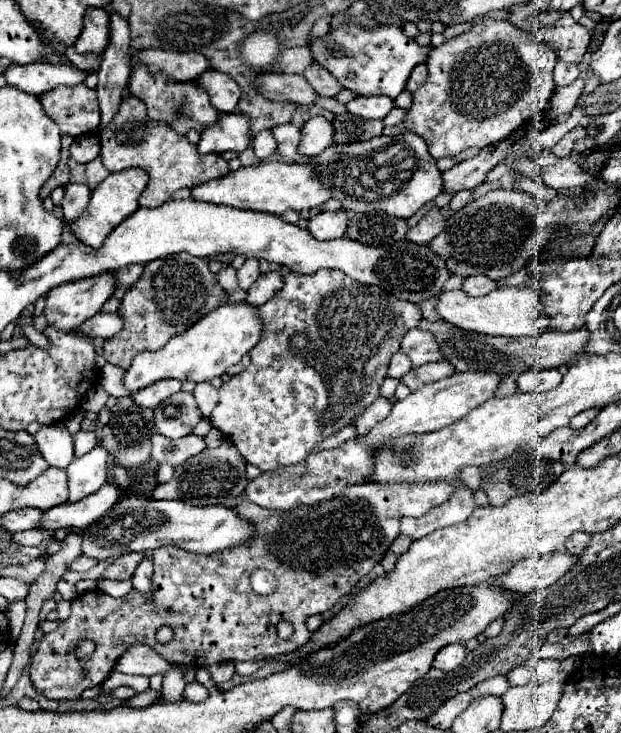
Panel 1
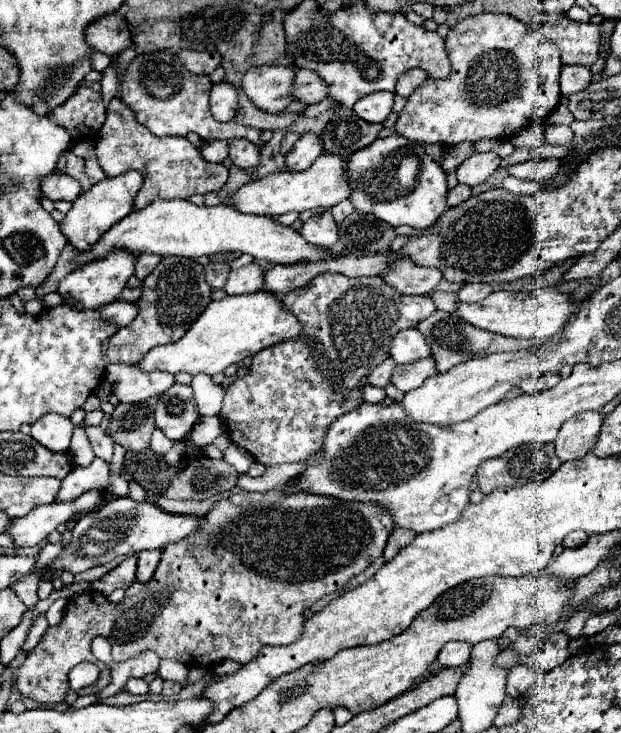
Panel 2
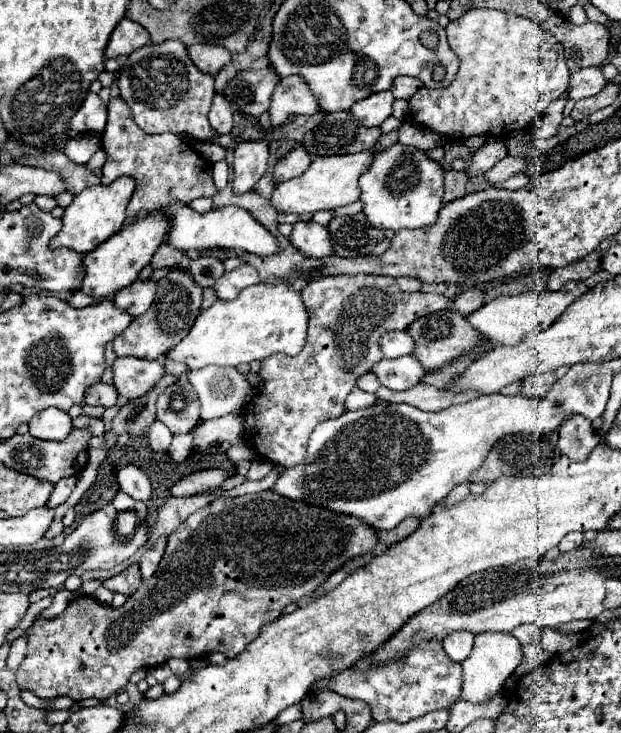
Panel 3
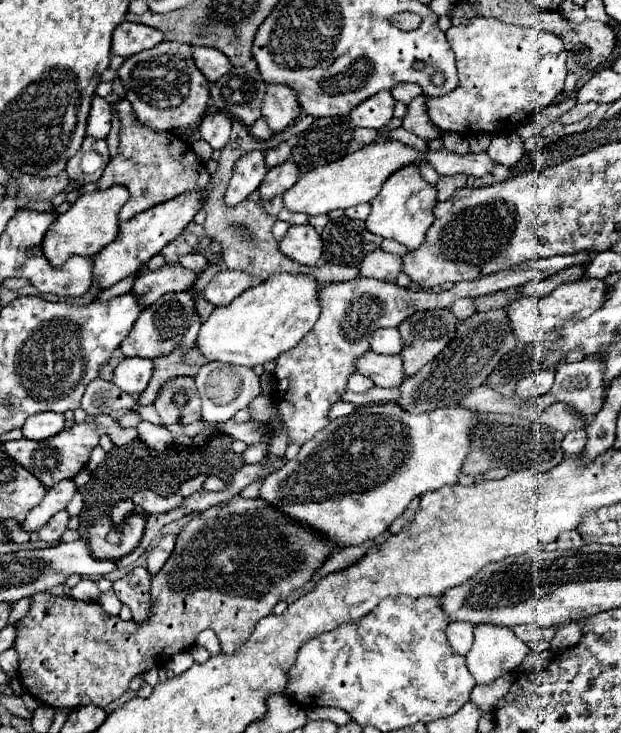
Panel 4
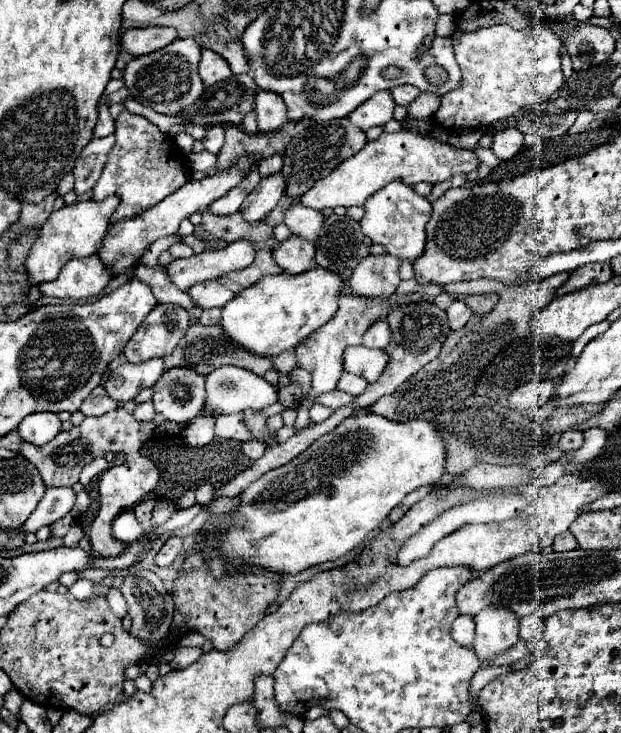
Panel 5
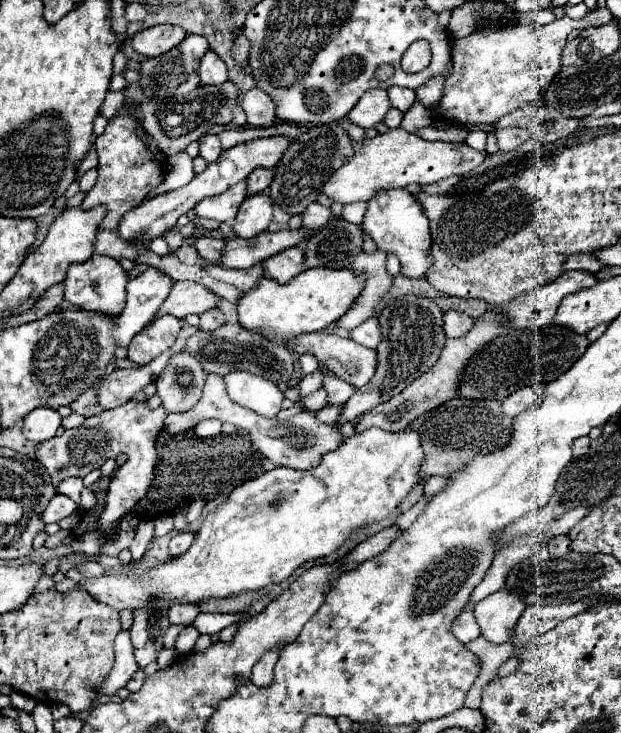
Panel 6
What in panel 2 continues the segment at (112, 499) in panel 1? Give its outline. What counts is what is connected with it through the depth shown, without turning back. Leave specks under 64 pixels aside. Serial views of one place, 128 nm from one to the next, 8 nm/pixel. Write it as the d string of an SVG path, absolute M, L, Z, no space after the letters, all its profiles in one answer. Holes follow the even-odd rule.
M100 490L86 492L72 502L52 502L40 508L34 508L26 516L12 518L4 530L16 546L34 546L46 540L46 536L56 530L60 524L70 522L76 514L88 514L104 502Z

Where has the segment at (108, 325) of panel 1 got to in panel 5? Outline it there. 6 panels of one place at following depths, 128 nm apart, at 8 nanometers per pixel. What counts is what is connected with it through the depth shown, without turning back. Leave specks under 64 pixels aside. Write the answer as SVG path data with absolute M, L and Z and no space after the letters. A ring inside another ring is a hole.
M238 240L220 250L174 260L168 266L168 274L172 276L174 284L186 292L186 288L190 288L192 284L220 278L226 272L246 268L248 264L252 264L254 258L256 258L256 246L248 240Z

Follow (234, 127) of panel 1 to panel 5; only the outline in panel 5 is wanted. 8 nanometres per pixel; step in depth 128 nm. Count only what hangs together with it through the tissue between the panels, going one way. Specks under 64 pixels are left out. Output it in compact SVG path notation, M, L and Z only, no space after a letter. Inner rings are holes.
M252 168L248 172L248 176L236 188L232 188L226 196L222 196L216 202L212 202L208 206L208 212L216 214L216 216L230 216L230 214L238 212L240 206L242 206L242 202L244 202L244 198L256 188L258 182L260 182L260 174L258 174L256 168Z

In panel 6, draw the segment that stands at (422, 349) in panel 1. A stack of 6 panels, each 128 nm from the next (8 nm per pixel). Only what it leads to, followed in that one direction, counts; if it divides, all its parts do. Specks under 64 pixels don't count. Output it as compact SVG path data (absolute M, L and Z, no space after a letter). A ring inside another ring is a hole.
M372 316L368 320L364 320L358 328L352 330L352 336L350 336L354 342L362 344L362 346L368 346L368 348L376 348L378 342L380 342L380 326L378 326L378 318Z

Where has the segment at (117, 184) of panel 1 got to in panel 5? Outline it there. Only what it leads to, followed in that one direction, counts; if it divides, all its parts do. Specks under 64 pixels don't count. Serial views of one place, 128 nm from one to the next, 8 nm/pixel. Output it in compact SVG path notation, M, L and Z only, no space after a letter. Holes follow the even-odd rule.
M108 196L102 202L74 202L70 206L64 206L50 214L50 218L44 222L36 242L32 244L26 260L26 276L28 276L28 288L42 282L52 282L60 268L72 260L72 258L86 258L98 252L102 238L108 232L110 216L118 206L118 196Z

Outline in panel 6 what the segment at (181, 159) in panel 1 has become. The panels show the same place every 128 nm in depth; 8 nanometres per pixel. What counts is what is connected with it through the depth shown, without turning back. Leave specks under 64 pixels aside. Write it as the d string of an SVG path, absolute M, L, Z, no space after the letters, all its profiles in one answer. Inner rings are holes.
M120 114L116 118L112 118L104 130L102 136L96 138L96 150L98 150L98 180L92 186L92 190L86 194L86 198L82 200L80 208L82 210L90 210L98 204L106 206L106 216L100 224L100 228L108 228L108 230L116 230L120 218L136 208L144 196L154 190L156 186L162 184L166 170L154 162L150 158L148 148L144 148L146 144L142 142L142 138L136 134L136 122L132 120L132 116L128 114Z

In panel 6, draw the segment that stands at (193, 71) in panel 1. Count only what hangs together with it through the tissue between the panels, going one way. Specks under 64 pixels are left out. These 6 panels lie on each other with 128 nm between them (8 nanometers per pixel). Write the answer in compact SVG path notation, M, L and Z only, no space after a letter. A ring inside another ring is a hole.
M208 50L206 56L202 58L198 72L200 72L200 84L204 86L218 86L228 78L226 64L212 50Z

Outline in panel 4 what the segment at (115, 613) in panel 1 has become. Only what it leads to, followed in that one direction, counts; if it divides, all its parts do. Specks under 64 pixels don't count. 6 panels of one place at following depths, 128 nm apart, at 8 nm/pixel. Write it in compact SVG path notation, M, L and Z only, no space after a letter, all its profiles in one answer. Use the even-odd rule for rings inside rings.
M236 496L236 498L232 498L232 500L226 502L226 504L216 504L214 508L208 508L206 512L198 514L198 516L180 532L172 556L168 558L168 562L164 564L164 568L152 578L152 604L154 604L154 608L152 608L152 618L150 618L148 624L138 626L134 620L124 622L124 620L120 620L118 616L108 616L108 614L102 610L102 606L100 606L98 602L82 602L82 600L74 600L72 596L52 596L50 592L40 592L40 594L36 594L36 596L30 596L30 610L28 610L28 614L26 614L24 618L20 618L20 620L16 622L16 640L14 640L14 644L12 644L12 648L14 648L16 654L18 654L18 678L20 678L22 686L24 686L24 690L30 692L38 702L42 702L42 704L46 704L46 706L52 706L52 708L76 708L76 706L90 706L90 704L92 704L92 706L106 708L108 704L112 704L116 698L120 698L120 696L128 690L128 684L130 684L130 680L132 680L136 674L144 674L144 672L148 672L150 668L162 668L162 666L170 660L172 654L190 648L192 642L194 642L194 638L196 638L202 630L206 630L206 628L210 628L210 630L216 632L216 636L218 636L218 640L220 640L222 652L224 652L224 654L232 654L236 648L240 648L240 646L250 638L250 634L252 634L254 626L258 624L258 620L264 618L264 616L268 616L268 614L272 612L272 608L274 608L276 602L286 600L286 598L290 596L292 590L300 588L302 584L306 584L306 582L312 578L312 574L322 566L322 562L328 558L330 552L334 552L334 546L332 546L330 542L322 540L322 538L316 536L312 530L290 522L282 512L278 512L278 510L272 508L272 506L268 506L268 504L266 504L264 500L260 500L260 498L246 500L246 498Z

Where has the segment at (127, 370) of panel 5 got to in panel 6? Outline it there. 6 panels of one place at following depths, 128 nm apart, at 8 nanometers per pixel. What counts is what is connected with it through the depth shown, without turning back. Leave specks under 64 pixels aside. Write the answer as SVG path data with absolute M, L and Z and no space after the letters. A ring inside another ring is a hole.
M186 324L180 331L176 344L164 352L162 356L158 356L156 360L152 360L150 364L138 368L138 370L112 370L98 386L96 386L96 396L98 396L98 404L102 408L116 408L128 400L134 398L136 392L144 390L144 386L152 380L158 378L158 374L162 372L162 368L168 364L170 356L176 354L178 350L182 350L184 342L200 327L190 326Z

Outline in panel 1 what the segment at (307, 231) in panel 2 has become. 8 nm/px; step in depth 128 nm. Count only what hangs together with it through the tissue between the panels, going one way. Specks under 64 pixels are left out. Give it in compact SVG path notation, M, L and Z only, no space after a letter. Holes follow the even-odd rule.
M320 212L312 220L308 220L308 232L316 240L334 240L334 238L344 238L348 226L346 212Z

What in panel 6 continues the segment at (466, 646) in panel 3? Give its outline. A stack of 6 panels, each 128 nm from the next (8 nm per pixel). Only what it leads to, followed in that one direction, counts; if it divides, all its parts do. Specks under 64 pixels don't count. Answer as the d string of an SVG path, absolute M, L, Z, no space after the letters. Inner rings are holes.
M472 610L460 612L460 614L456 616L454 624L452 624L452 632L454 632L454 636L456 636L462 644L466 644L466 642L470 642L470 640L476 640L476 638L480 636L480 628L478 628L478 624L476 624L476 620L474 620L474 612L472 612Z

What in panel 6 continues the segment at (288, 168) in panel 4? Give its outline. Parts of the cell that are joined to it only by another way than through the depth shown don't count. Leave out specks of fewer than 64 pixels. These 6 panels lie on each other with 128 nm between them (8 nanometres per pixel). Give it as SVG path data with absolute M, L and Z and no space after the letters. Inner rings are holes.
M266 194L262 196L250 196L242 202L236 220L232 222L232 228L238 238L250 240L264 232L268 224L272 222L272 202Z

